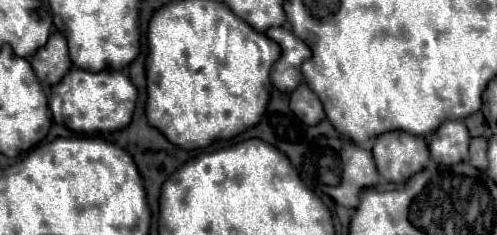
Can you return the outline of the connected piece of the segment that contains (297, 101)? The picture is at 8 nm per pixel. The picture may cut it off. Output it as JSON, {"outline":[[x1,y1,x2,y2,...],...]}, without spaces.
{"outline":[[301,83,289,99,289,107,295,113,295,117,299,121,303,121,305,125,317,125,319,121,325,119,323,113,323,105,319,101,319,97,309,89,307,83]]}

